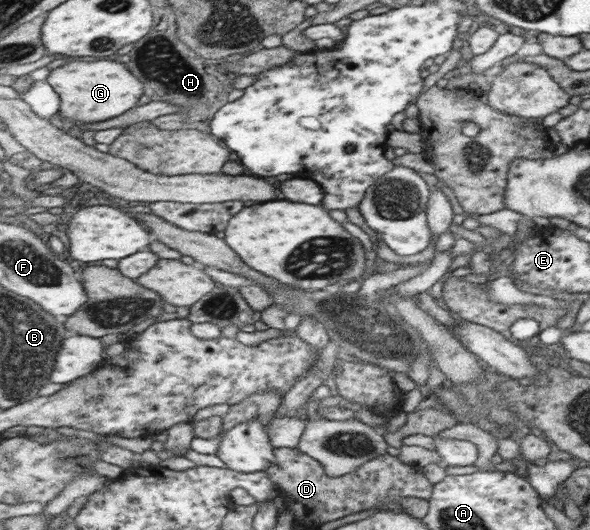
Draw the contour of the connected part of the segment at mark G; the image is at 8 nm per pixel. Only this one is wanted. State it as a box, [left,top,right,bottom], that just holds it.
[46,59,142,125]

